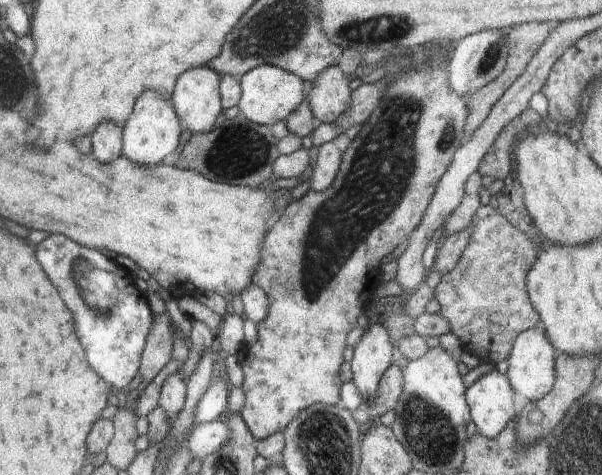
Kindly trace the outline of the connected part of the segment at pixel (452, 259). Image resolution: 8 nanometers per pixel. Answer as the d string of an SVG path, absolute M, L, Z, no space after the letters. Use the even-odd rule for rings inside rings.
M467 226L465 230L457 232L457 234L443 237L443 240L439 242L432 269L437 270L439 274L447 274L457 266L463 250L467 248L467 244L471 240L471 228L472 226Z

